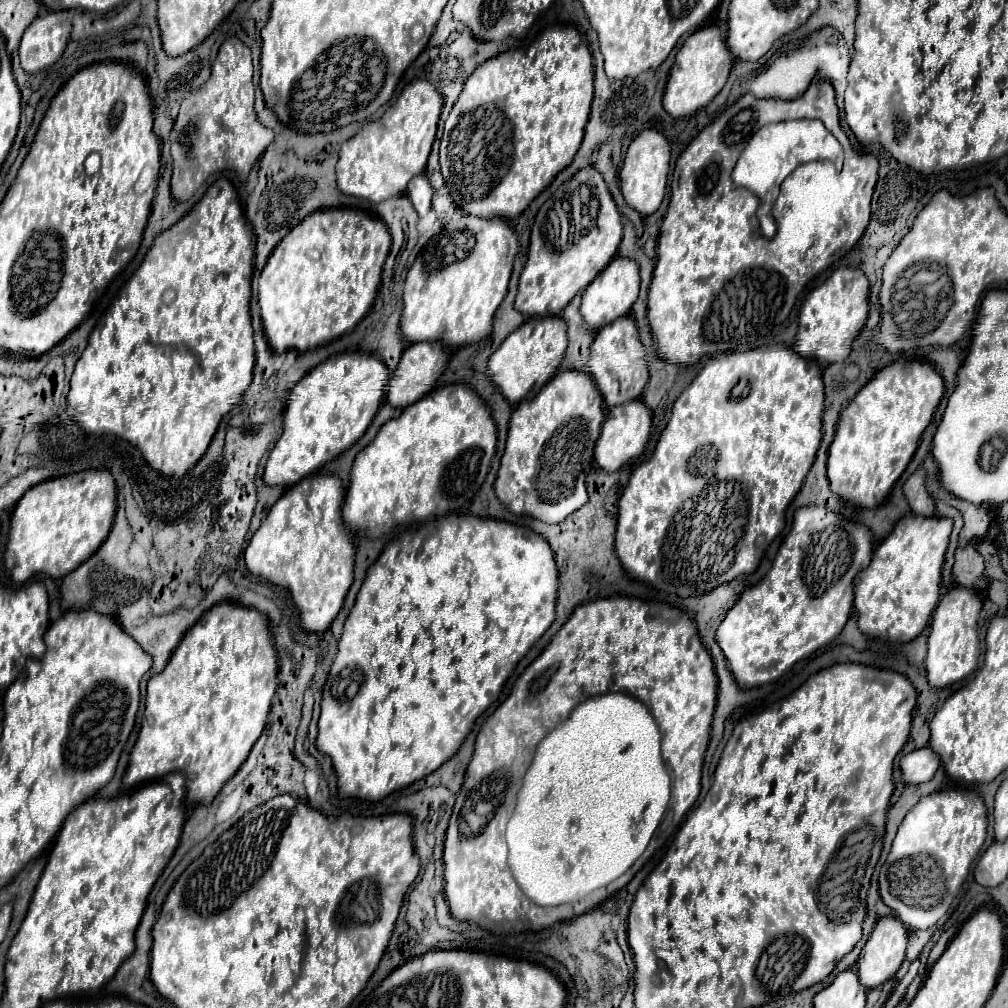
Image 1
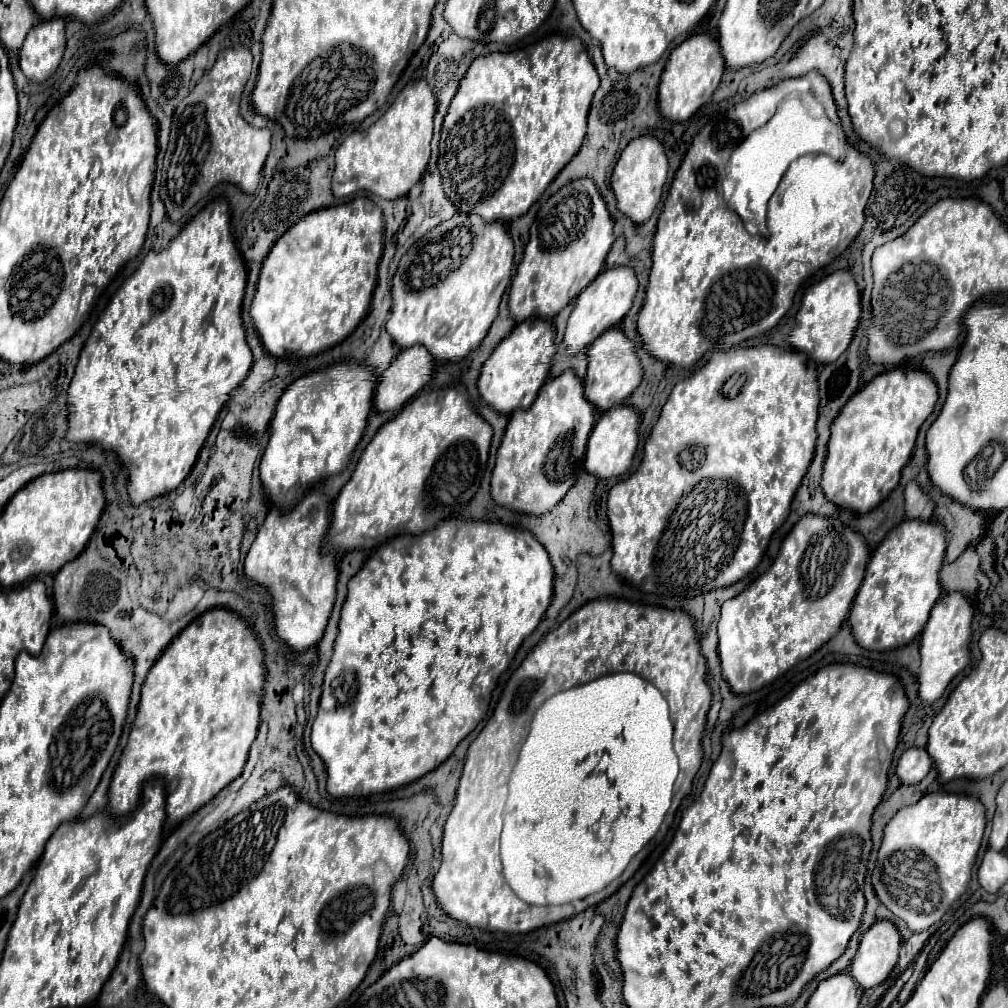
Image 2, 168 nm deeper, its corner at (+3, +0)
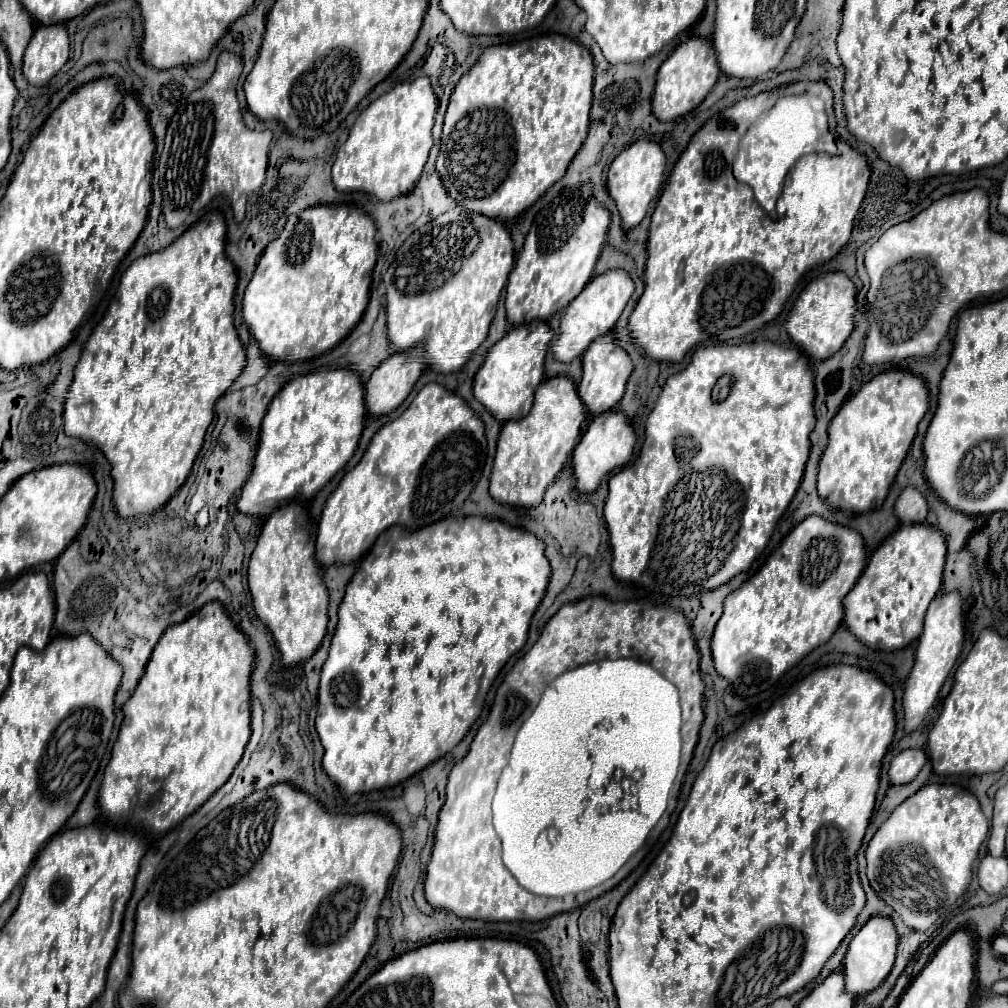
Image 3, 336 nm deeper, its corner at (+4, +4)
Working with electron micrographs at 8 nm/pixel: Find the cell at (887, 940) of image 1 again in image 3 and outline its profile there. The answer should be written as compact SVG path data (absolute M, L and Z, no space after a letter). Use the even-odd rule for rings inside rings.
M872 917L868 923L854 935L850 941L848 953L844 957L844 975L846 975L846 989L848 993L856 995L866 995L874 991L886 975L892 971L894 959L896 959L896 947L898 947L898 933L888 917Z

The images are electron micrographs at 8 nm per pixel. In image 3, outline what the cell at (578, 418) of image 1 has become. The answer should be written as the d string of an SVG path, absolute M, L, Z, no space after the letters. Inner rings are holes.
M568 375L546 379L534 395L530 413L516 421L506 421L494 457L490 477L490 497L498 503L514 507L534 507L542 501L544 491L564 469L582 433L588 411L576 393L576 385Z

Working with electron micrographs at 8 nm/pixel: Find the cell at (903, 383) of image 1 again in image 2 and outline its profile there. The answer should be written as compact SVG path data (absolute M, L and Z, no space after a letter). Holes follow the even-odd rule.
M889 369L855 393L833 421L821 489L827 501L853 513L869 513L899 483L901 469L911 457L923 421L937 403L933 377L917 369Z

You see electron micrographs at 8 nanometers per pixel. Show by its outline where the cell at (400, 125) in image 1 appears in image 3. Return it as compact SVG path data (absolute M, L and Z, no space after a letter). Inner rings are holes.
M428 77L400 83L376 99L358 115L346 143L340 145L336 153L336 161L332 165L334 187L344 193L366 191L380 201L390 201L410 193L420 179L428 153L434 145L432 125L436 107L438 101Z

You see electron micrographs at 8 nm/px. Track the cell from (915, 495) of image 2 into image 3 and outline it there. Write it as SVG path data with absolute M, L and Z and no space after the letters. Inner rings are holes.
M906 487L900 493L900 497L896 499L894 513L904 523L924 523L926 513L928 513L928 505L916 487Z

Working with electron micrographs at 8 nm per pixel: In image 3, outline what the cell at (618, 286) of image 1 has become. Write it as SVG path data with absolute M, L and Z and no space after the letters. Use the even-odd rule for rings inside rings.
M610 269L602 275L596 275L582 289L582 293L566 307L566 311L562 315L560 337L552 345L556 361L570 363L572 359L580 357L596 337L608 333L616 325L620 313L624 311L624 305L628 303L628 297L632 297L632 293L634 293L634 281L630 279L630 275L624 269Z

